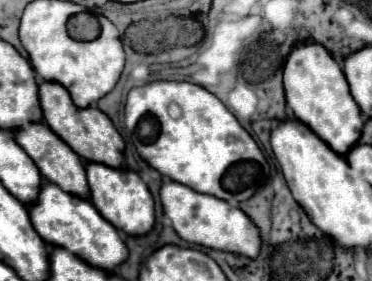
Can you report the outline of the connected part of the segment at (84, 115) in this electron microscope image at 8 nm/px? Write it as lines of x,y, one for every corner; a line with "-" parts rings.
43,81
39,85
39,99
41,99
41,109
43,109
43,117
45,123
87,163
103,163
109,165
113,169
121,167
123,163
123,149
125,149
125,141
119,135
119,131
113,127
111,119
95,109
95,107
87,107
87,109
77,109
67,93
67,89
59,83
51,83
51,81

